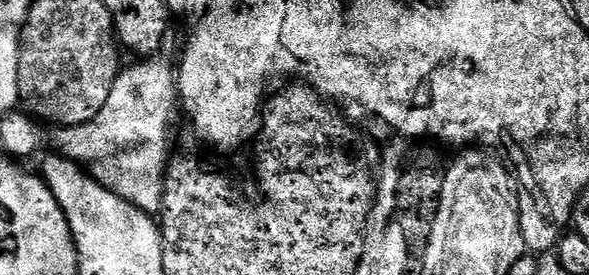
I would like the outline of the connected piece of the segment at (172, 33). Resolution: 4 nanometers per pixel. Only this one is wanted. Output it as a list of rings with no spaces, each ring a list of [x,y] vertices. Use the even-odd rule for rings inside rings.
[[[170,26],[162,36],[159,52],[147,60],[140,60],[117,73],[110,97],[107,98],[102,110],[88,123],[76,127],[55,129],[52,136],[53,148],[59,155],[66,157],[79,165],[88,167],[92,179],[98,181],[104,189],[118,194],[124,201],[138,206],[148,215],[160,212],[164,197],[164,178],[167,172],[168,152],[170,150],[170,127],[178,116],[179,94],[176,65],[179,63],[185,35]]]

